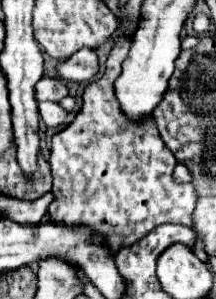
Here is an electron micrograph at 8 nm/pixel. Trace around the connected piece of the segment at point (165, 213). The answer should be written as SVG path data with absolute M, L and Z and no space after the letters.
M117 38L117 44L107 58L105 74L85 88L81 112L65 130L53 136L51 156L49 156L49 164L53 170L53 194L55 194L55 202L49 206L51 220L65 224L87 224L89 228L103 232L111 252L135 244L139 238L147 236L155 226L165 222L191 226L191 214L197 202L197 194L191 184L173 182L171 174L177 162L171 150L161 140L155 120L145 118L143 124L135 126L119 110L119 102L113 92L113 82L121 72L121 62L125 60L129 46L131 46L129 38Z

